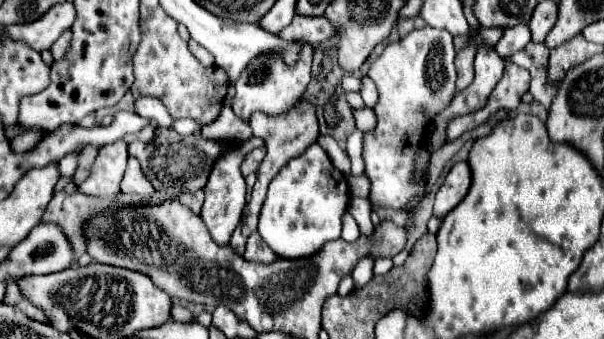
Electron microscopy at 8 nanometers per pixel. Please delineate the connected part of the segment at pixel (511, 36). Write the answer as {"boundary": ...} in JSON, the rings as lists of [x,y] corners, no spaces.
{"boundary":[[[519,24],[515,28],[505,28],[503,36],[499,38],[499,42],[493,46],[493,50],[501,56],[501,58],[509,58],[515,52],[523,50],[525,44],[531,40],[529,34],[529,26],[527,24]]]}

